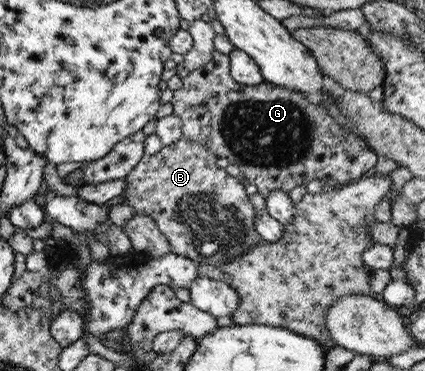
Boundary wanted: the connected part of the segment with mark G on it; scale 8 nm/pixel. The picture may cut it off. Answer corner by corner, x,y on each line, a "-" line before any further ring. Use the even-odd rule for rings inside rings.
213,49
210,62
204,67
189,71
180,88
173,90
173,116
180,119
181,136
190,142
204,142
216,158
225,158
228,165
239,167
240,178
247,185
256,186
257,193
265,197
271,190
288,193
294,186
305,186
310,180
320,180
325,189
338,189
354,183
372,173
377,154
367,142
340,129
333,116
312,105
304,95
286,90
269,82
243,85
229,75
227,54

